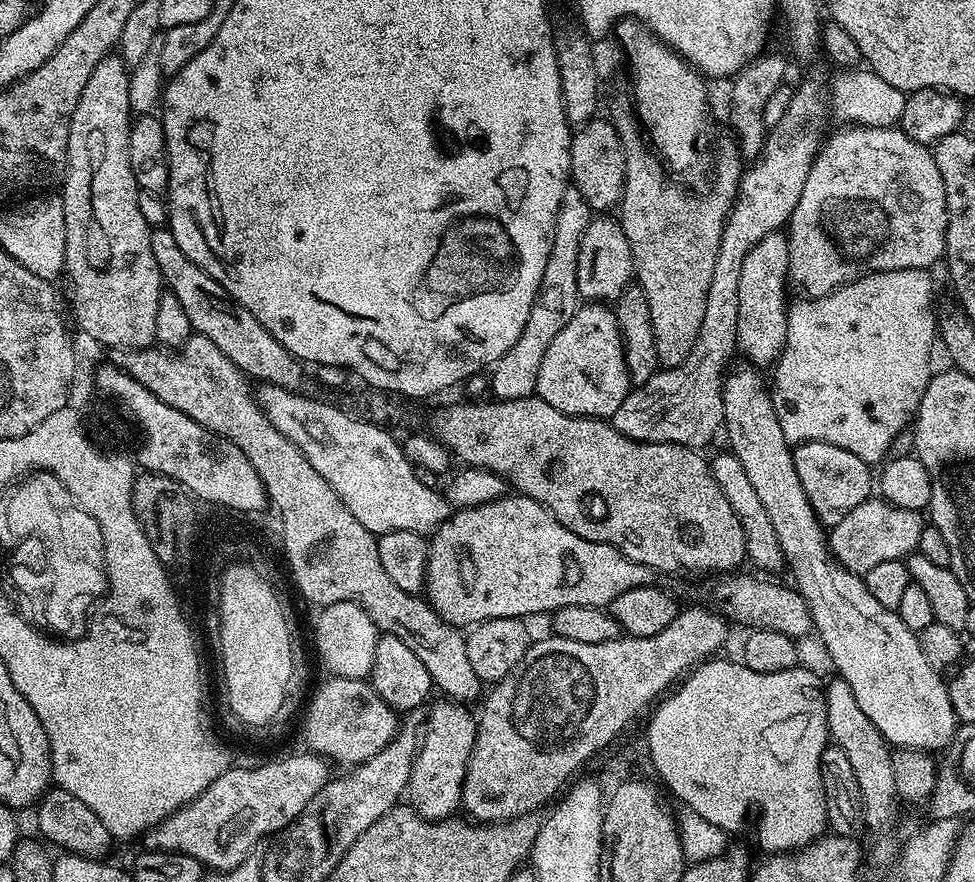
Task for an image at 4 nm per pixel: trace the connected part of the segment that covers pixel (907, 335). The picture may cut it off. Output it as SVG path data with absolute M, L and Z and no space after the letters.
M926 268L869 272L861 280L841 284L829 296L800 298L797 304L795 301L789 307L786 342L784 349L780 352L779 360L774 365L776 377L770 380L770 391L776 417L782 426L782 434L786 434L789 445L805 444L811 440L830 442L834 446L842 446L846 450L850 450L850 454L858 454L858 458L862 458L862 462L866 462L870 466L879 465L893 451L896 437L909 427L910 421L915 417L918 406L922 402L922 394L934 375L932 343L935 345L938 340L938 316L935 311L932 313L932 274Z

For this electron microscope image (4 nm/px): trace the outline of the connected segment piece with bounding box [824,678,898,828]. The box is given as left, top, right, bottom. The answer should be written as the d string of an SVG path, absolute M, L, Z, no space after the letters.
M833 678L832 681L827 681L824 701L831 743L840 748L842 754L846 754L846 759L850 761L850 770L854 770L854 778L858 778L863 823L868 823L872 828L884 828L888 820L895 818L896 804L898 805L891 766L893 749L878 730L878 726L874 726L874 722L866 718L862 706L858 706L858 701L854 699L854 690L850 690L844 680Z

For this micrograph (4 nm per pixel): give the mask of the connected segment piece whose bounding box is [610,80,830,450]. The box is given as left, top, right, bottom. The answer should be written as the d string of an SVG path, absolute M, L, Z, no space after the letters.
M804 80L800 85L796 84L792 97L790 98L790 106L783 115L782 122L769 128L767 136L764 137L764 151L760 153L760 157L751 165L752 168L743 173L740 178L740 185L736 191L736 201L732 204L732 208L728 211L728 220L724 224L722 230L722 242L718 246L718 258L714 258L714 274L710 277L710 291L706 293L706 314L702 314L702 330L698 330L698 338L694 342L694 346L690 350L690 354L686 358L686 362L682 362L676 368L664 368L657 370L656 373L650 378L650 382L633 387L629 391L627 398L622 402L622 406L618 406L618 410L614 410L614 414L610 417L610 423L613 428L616 428L622 435L631 440L638 442L646 442L647 444L657 444L658 442L668 442L670 444L685 444L688 448L695 448L697 450L703 449L703 444L708 444L716 436L716 431L721 431L724 422L724 411L722 410L722 394L724 393L724 378L729 371L730 363L728 358L731 356L732 351L737 351L738 345L736 342L736 331L738 330L738 281L742 275L742 266L746 262L746 254L750 254L750 250L754 250L754 246L758 246L758 242L762 242L762 238L766 238L766 234L771 232L781 231L787 225L788 220L794 214L794 206L798 206L798 198L802 198L802 189L806 187L806 178L810 178L810 170L812 164L816 161L816 156L820 152L820 145L825 139L826 131L824 127L827 126L828 120L830 121L830 96L824 88L816 80Z

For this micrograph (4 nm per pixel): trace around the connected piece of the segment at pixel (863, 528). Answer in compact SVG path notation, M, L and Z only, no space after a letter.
M869 498L854 506L842 522L831 525L827 533L828 549L843 568L863 574L878 566L878 562L904 560L913 555L920 547L920 535L926 526L925 521L920 519L922 516L919 512L902 510L883 498Z

